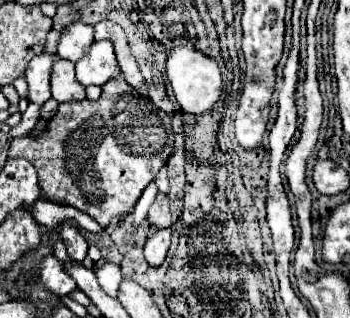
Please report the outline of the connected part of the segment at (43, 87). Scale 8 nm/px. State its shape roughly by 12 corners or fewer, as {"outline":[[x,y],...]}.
{"outline":[[39,53],[27,67],[29,101],[51,97],[51,69],[59,57]]}

